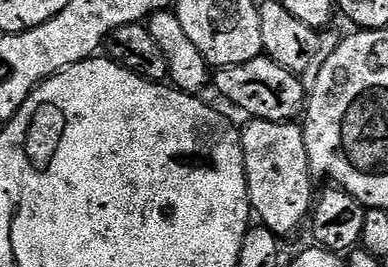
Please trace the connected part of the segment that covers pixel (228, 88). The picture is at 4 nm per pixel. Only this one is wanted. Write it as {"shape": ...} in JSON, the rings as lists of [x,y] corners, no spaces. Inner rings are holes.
{"shape":[[[259,56],[242,65],[218,68],[211,77],[212,88],[217,88],[231,104],[246,113],[246,118],[258,121],[296,122],[304,114],[307,94],[298,74],[279,67],[267,56]]]}

